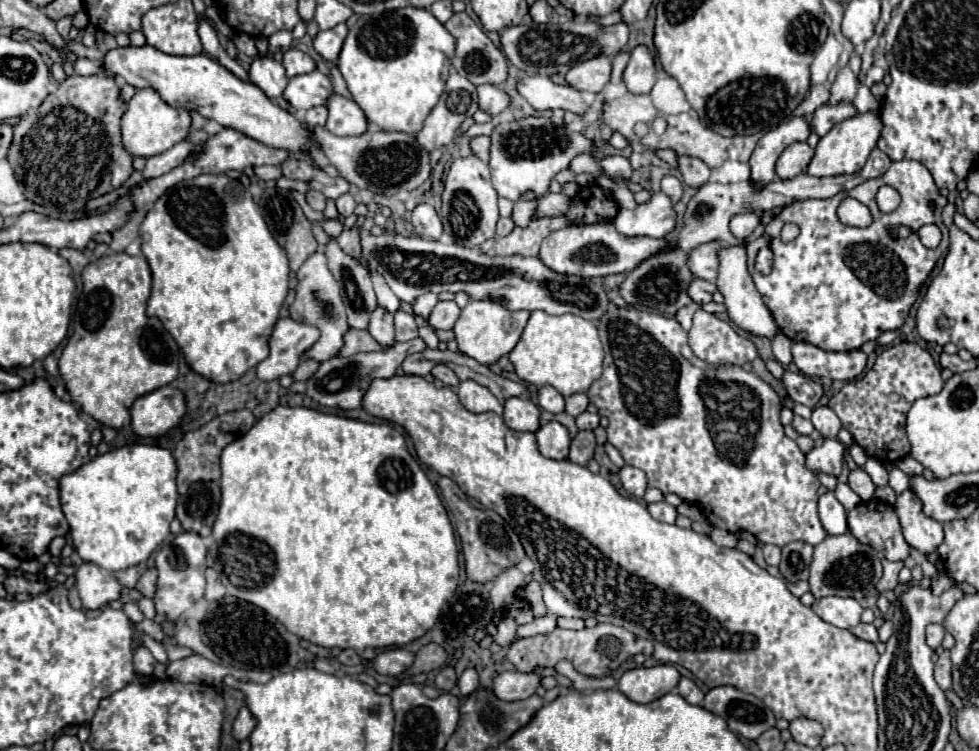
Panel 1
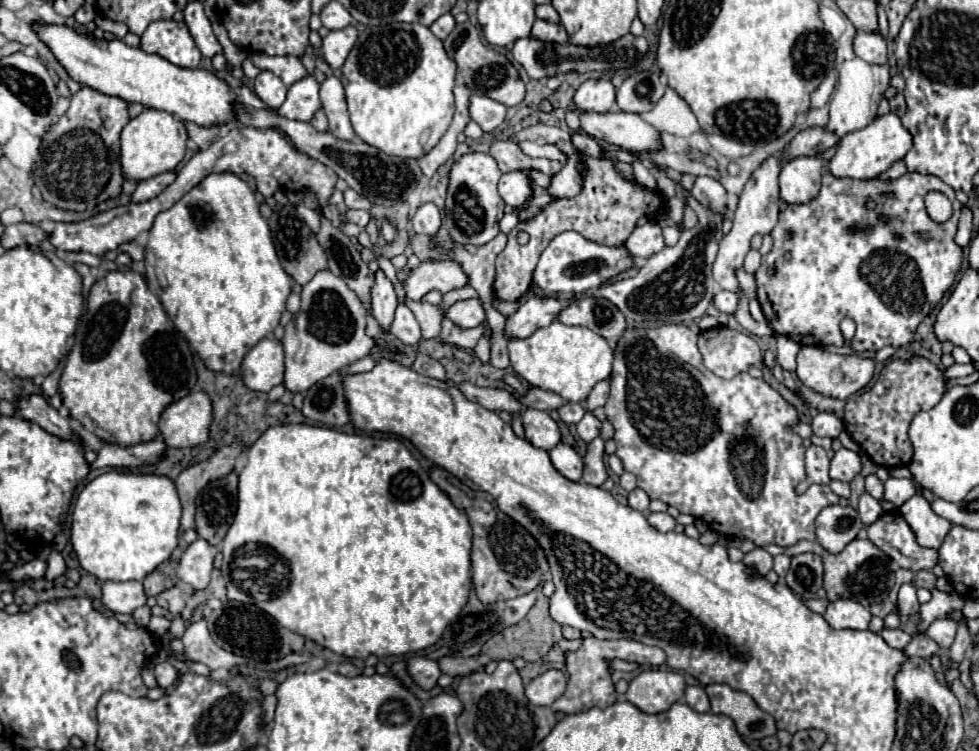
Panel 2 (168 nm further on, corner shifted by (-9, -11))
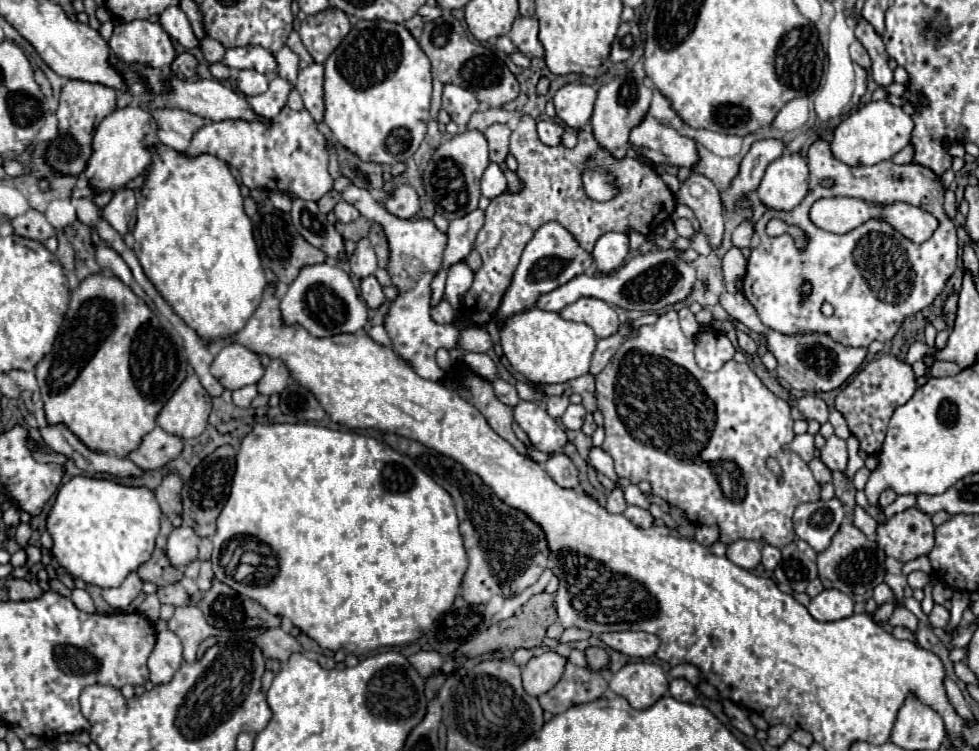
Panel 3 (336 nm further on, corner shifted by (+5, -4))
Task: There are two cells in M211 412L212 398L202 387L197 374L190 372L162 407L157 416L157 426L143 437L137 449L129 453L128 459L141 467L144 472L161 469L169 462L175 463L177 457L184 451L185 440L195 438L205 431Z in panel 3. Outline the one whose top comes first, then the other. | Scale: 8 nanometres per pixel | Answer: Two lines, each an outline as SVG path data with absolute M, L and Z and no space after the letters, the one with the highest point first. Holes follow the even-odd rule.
M190 372L157 416L157 426L184 440L201 435L212 412L212 398Z
M155 426L153 431L147 433L141 440L141 444L138 444L135 451L129 453L128 459L136 463L138 467L141 467L142 471L154 471L166 466L169 462L175 463L177 457L181 456L184 451L185 440L178 435L171 435L161 427Z

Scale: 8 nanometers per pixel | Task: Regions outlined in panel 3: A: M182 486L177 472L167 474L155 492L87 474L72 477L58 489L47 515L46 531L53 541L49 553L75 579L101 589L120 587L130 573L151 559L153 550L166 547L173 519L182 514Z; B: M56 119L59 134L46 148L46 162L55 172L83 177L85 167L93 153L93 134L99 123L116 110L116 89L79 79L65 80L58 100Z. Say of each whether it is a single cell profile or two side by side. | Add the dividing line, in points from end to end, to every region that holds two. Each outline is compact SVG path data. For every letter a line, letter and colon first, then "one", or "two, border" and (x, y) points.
A: two, border (154, 492), (153, 494), (160, 509), (159, 529), (155, 537), (156, 547)
B: one

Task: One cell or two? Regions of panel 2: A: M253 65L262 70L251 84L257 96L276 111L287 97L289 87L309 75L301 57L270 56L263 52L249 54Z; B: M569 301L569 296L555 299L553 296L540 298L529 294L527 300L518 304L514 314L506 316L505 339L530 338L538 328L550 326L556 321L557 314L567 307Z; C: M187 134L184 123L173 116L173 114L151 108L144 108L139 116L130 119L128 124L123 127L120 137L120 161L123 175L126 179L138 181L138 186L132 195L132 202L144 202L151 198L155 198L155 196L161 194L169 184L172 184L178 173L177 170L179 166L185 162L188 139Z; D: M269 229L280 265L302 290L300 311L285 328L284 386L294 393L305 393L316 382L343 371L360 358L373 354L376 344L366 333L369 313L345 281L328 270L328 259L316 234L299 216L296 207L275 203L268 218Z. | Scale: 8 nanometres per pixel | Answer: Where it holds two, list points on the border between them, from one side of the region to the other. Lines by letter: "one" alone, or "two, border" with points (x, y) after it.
A: two, border (262, 70), (270, 70), (288, 87)
B: one
C: two, border (176, 170), (163, 171), (138, 181)
D: two, border (327, 269), (317, 271), (302, 287)

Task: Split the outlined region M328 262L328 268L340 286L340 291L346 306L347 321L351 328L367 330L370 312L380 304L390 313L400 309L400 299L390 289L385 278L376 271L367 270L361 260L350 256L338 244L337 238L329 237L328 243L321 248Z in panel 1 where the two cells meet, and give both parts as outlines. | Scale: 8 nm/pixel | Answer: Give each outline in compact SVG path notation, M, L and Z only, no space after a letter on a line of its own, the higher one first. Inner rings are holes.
M329 237L328 243L321 249L330 272L340 286L350 327L367 330L370 312L379 304L369 270L361 260L345 253L337 238Z
M369 270L371 274L372 286L374 292L376 293L377 302L389 311L390 313L395 313L400 309L400 299L396 297L396 294L390 289L385 281L385 278L376 271Z

